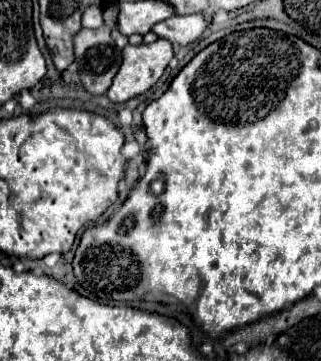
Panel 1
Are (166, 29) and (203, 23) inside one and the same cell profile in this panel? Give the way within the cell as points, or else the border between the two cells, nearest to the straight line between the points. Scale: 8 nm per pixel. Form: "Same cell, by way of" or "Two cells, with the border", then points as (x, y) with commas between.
Same cell, by way of (175, 34)

